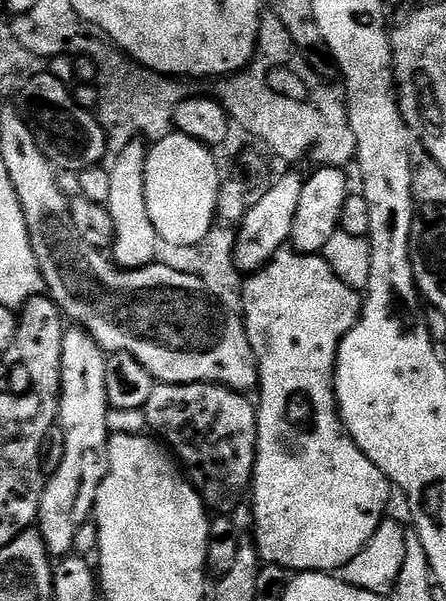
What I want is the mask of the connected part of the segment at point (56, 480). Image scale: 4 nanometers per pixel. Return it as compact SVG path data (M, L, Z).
M80 328L66 329L61 345L59 415L64 454L58 470L48 475L35 523L41 539L45 541L46 551L53 556L65 556L74 549L75 534L84 522L90 521L97 489L109 471L107 455L111 431L107 428L107 416L111 407L107 400L108 363L106 351L87 331Z

